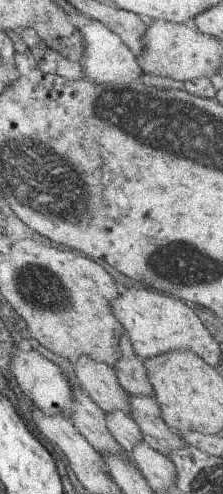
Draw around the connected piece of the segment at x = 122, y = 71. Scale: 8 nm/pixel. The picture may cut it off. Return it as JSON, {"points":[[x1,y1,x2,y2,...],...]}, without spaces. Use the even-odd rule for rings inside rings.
{"points":[[92,19,89,24,80,27,80,30,81,34,83,34,85,54,83,54,83,58,79,63,87,79,97,84,115,83,119,86,140,80,143,70,139,66,137,57,118,34,109,30,107,26,101,24,97,19]]}

